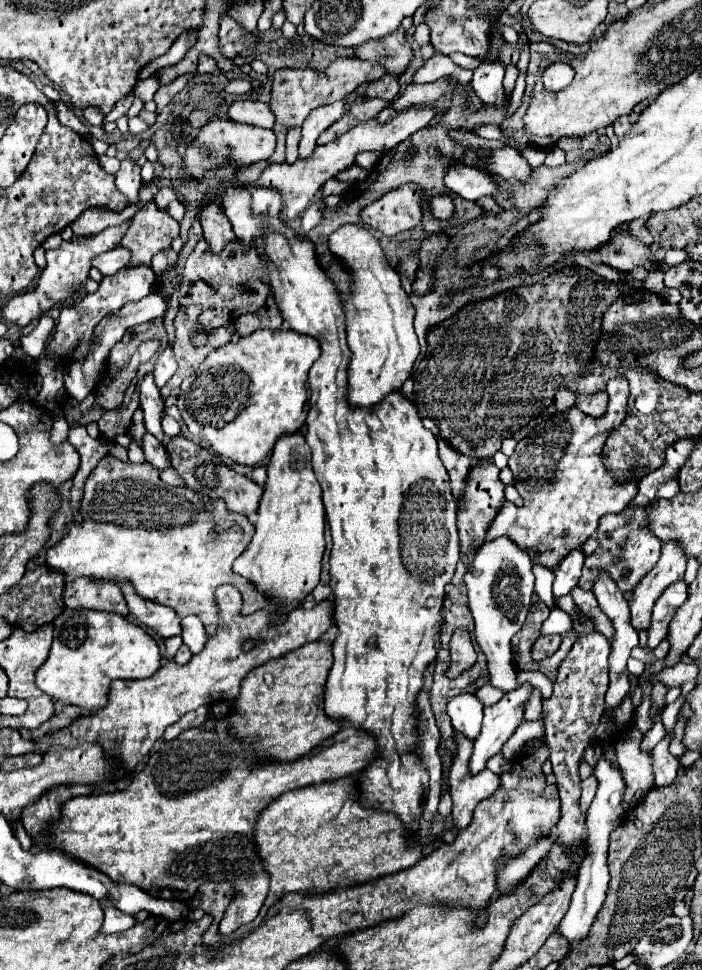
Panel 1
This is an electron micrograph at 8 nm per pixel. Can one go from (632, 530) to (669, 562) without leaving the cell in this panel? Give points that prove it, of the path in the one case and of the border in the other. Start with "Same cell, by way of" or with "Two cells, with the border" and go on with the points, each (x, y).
Two cells, with the border (643, 576), (646, 576), (647, 572), (650, 572), (651, 568), (654, 568), (655, 564), (659, 561), (660, 555), (662, 555), (662, 544)

